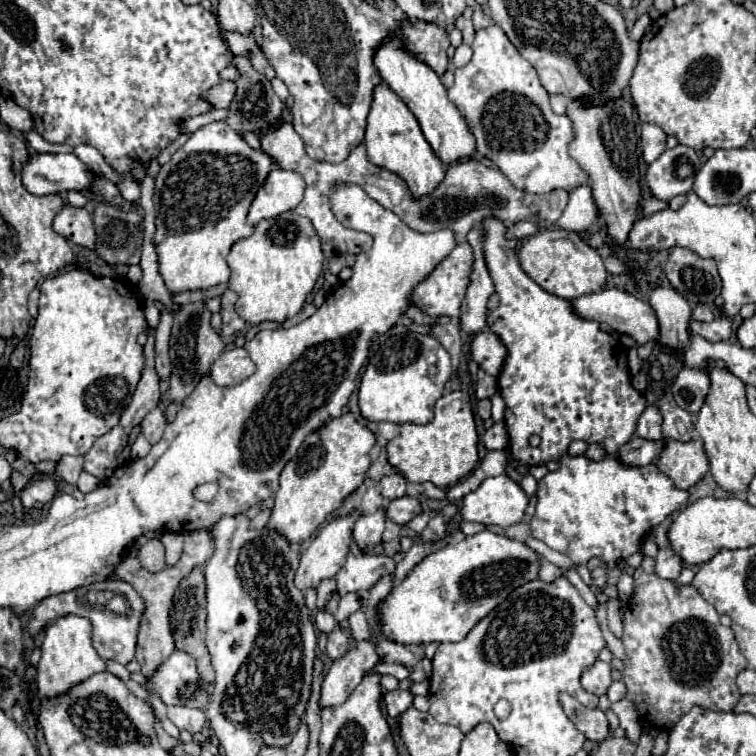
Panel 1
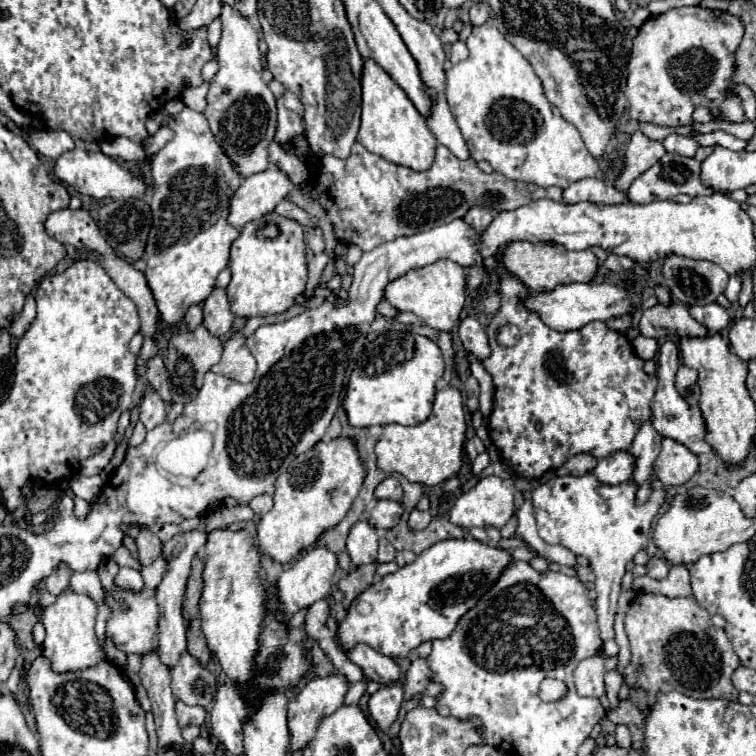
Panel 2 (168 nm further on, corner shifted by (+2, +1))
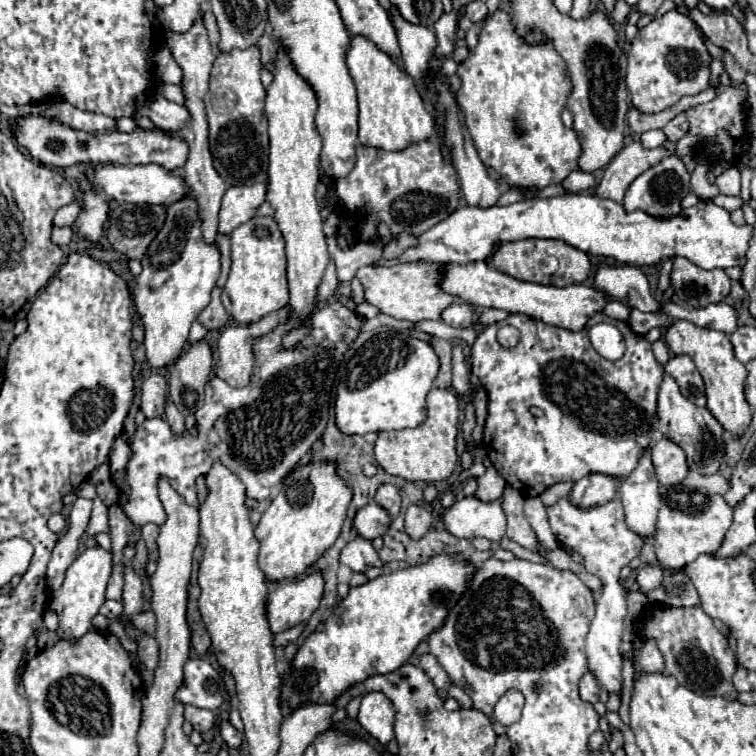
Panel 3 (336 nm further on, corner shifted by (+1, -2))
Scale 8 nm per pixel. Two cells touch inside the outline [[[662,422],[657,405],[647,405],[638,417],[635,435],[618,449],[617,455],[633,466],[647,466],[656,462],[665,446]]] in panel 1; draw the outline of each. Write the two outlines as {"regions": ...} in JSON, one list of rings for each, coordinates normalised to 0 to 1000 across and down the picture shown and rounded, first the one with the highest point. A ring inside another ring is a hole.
{"regions":[[[[856,536],[849,549],[844,552],[840,577],[854,579],[854,582],[877,581],[876,558],[877,553],[869,536]]],[[[837,575],[835,582],[831,582],[828,587],[824,587],[824,590],[817,594],[816,602],[829,614],[856,616],[856,614],[869,610],[878,590],[880,581],[854,582],[854,579]]]]}

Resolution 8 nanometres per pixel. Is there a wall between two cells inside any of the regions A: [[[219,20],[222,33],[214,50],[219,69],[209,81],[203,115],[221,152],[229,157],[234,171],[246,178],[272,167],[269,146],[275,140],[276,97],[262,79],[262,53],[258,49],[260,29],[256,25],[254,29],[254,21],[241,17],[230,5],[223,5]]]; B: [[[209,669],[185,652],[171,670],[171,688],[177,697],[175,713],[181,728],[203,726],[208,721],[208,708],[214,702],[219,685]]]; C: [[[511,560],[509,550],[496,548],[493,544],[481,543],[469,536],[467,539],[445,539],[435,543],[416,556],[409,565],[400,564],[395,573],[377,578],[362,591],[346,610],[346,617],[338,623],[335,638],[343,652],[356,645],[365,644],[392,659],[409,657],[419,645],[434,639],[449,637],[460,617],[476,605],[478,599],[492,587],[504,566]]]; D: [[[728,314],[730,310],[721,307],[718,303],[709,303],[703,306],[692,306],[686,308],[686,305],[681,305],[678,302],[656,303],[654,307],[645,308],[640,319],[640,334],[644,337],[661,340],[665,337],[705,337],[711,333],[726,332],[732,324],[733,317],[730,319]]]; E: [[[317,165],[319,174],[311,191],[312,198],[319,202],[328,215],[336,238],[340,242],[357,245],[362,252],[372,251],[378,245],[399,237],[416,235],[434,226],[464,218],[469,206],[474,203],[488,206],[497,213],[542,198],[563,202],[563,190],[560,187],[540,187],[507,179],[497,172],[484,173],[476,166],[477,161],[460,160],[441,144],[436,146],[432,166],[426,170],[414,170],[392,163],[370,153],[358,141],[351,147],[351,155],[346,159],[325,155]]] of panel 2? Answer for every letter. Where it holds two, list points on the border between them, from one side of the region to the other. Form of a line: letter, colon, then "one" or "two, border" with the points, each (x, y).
A: one
B: two, border (177, 700), (181, 699), (187, 704), (204, 706), (207, 709)
C: one
D: two, border (687, 308), (689, 314), (709, 333)
E: one

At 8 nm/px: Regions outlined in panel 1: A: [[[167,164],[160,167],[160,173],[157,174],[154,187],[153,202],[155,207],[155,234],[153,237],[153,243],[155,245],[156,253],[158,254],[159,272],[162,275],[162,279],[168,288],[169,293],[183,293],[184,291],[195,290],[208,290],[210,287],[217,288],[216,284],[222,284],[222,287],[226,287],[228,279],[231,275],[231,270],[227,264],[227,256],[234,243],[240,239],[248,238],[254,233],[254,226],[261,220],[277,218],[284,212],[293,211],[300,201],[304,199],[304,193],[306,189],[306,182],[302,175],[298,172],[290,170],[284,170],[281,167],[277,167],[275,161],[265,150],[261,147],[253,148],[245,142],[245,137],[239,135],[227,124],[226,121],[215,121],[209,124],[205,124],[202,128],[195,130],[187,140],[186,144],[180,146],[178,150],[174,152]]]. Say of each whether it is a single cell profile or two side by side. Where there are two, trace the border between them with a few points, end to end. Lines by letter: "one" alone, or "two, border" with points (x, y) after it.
A: two, border (276, 166), (267, 175), (249, 206), (246, 220), (253, 226)

